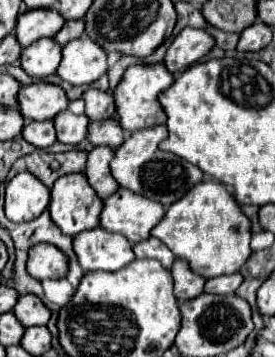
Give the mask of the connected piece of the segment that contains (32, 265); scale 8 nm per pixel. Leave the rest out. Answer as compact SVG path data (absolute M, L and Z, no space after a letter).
M36 244L36 246L32 246L32 250L28 254L26 268L36 280L66 278L66 274L68 274L68 258L56 246Z

